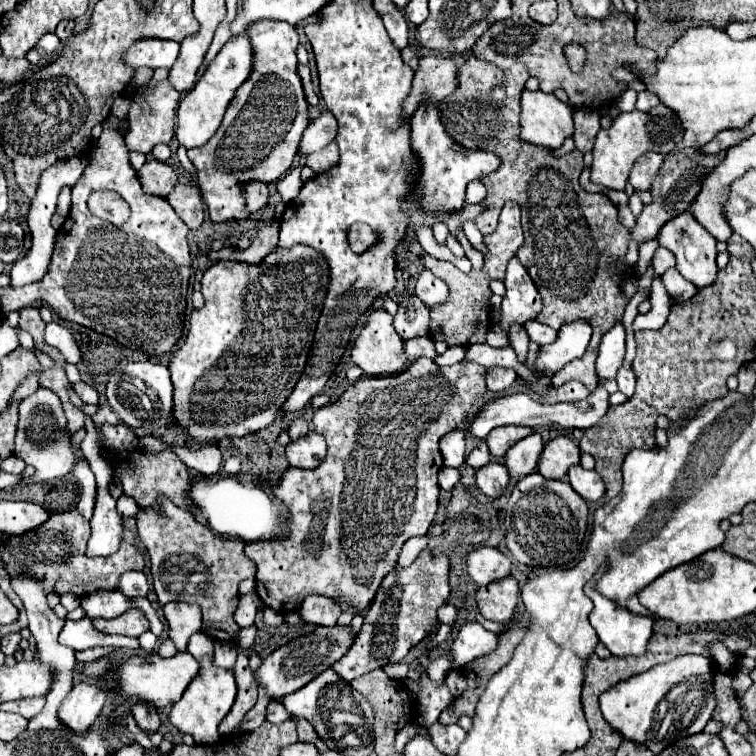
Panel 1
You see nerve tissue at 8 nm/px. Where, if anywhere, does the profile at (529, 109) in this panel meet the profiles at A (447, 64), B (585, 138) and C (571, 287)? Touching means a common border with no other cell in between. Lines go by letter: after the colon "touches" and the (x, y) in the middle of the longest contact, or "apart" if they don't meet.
A: apart
B: touches (573, 122)
C: touches (519, 129)

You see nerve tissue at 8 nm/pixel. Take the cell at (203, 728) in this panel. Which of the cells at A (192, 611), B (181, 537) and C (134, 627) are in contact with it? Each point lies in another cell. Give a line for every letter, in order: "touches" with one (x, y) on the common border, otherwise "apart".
A: touches (189, 639)
B: touches (208, 636)
C: apart

